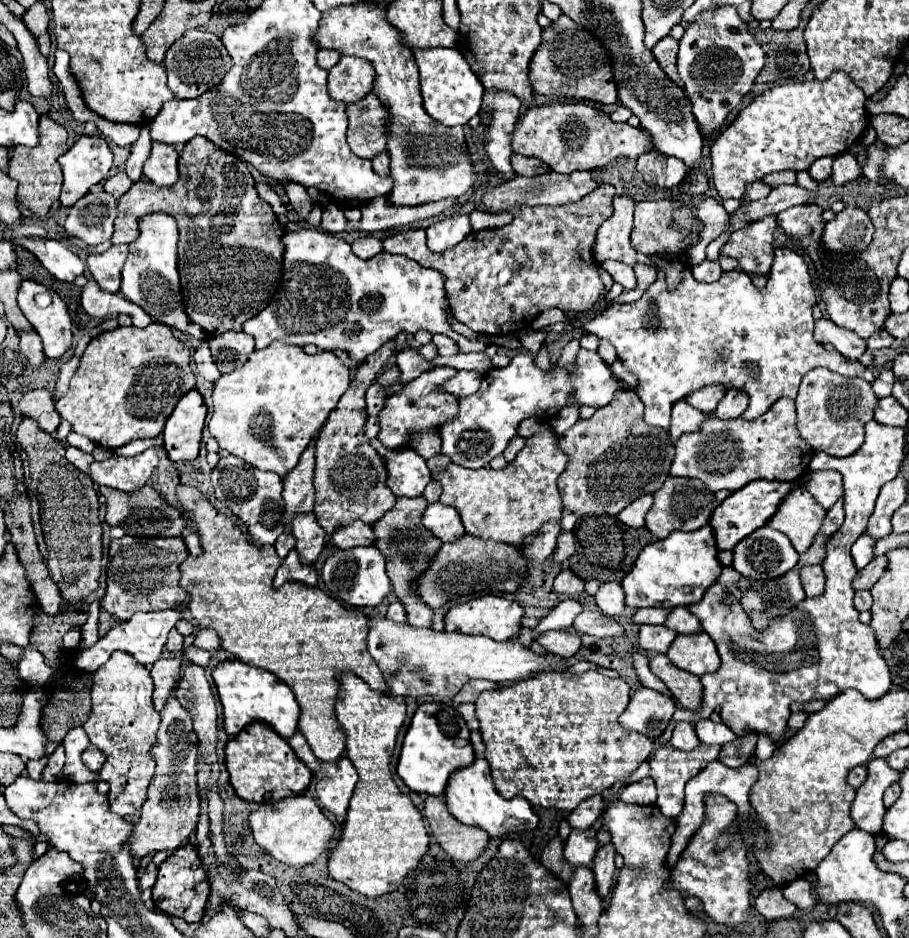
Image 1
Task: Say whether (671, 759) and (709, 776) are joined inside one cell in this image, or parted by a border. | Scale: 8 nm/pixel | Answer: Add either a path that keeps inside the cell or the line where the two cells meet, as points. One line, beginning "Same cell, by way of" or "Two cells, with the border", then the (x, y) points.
Two cells, with the border (676, 819), (680, 816), (684, 806), (684, 789), (687, 782), (697, 776), (707, 764), (718, 759)

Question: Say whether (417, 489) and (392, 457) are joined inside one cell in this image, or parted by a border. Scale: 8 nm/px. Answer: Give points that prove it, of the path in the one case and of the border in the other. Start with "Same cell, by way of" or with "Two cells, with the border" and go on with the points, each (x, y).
Same cell, by way of (407, 463)

